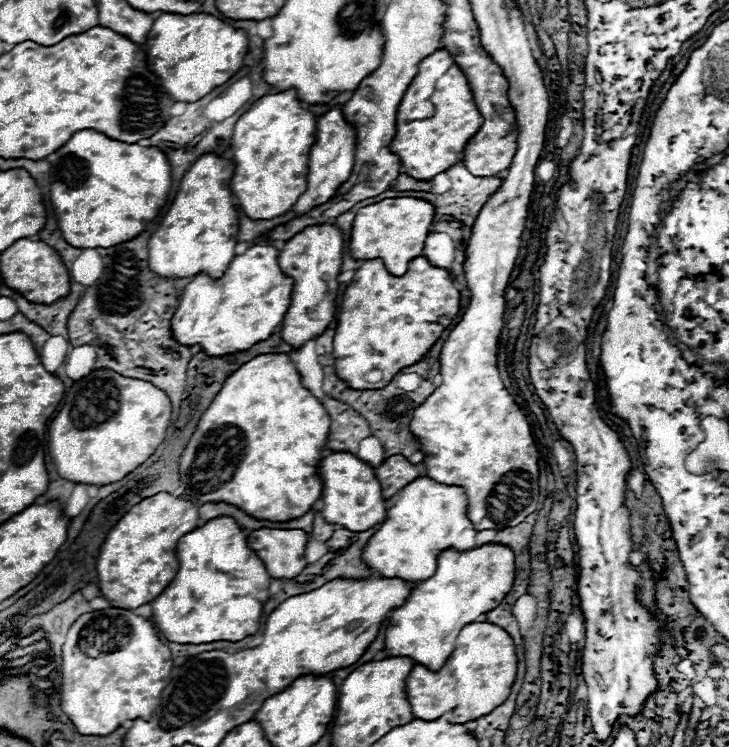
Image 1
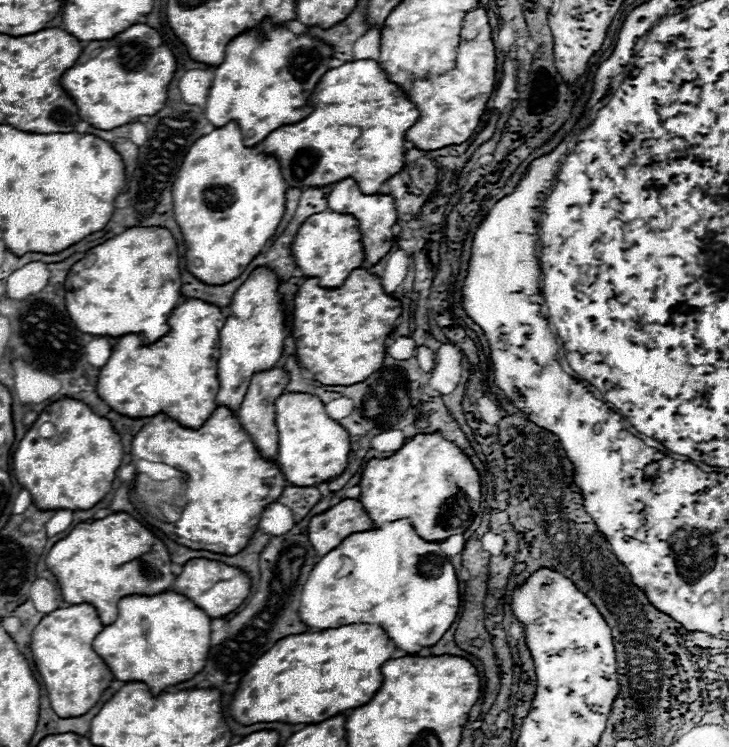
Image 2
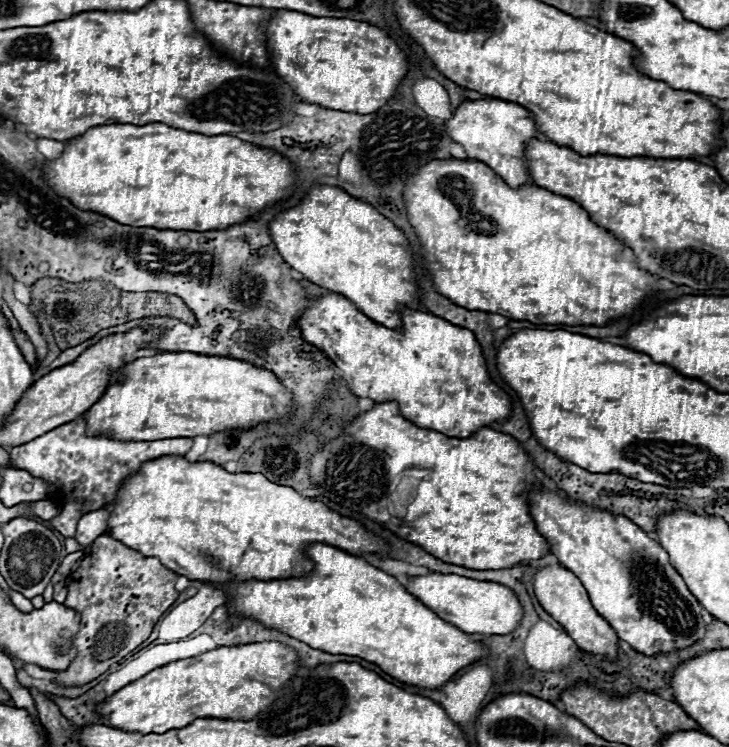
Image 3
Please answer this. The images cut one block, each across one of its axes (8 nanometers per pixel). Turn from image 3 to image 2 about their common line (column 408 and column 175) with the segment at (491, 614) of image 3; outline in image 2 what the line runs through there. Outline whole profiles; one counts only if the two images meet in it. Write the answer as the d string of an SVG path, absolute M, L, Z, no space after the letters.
M194 558L184 564L182 574L178 574L172 584L172 590L186 596L188 600L192 600L210 618L222 618L222 616L230 614L232 610L236 610L244 602L244 598L250 594L250 578L244 572L240 572L238 568L226 566L222 562Z

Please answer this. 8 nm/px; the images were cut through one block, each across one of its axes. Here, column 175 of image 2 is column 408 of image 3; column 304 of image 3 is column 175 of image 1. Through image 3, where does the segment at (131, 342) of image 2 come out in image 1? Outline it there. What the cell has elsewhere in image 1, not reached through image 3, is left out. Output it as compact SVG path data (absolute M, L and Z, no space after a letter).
M254 244L244 254L234 256L228 270L220 280L212 280L206 274L196 274L194 280L182 290L180 304L170 318L172 338L178 344L194 346L198 344L202 352L208 356L226 356L232 352L242 352L252 348L252 344L266 340L284 320L284 314L290 308L290 294L292 294L292 278L284 276L278 266L278 250L268 244Z

